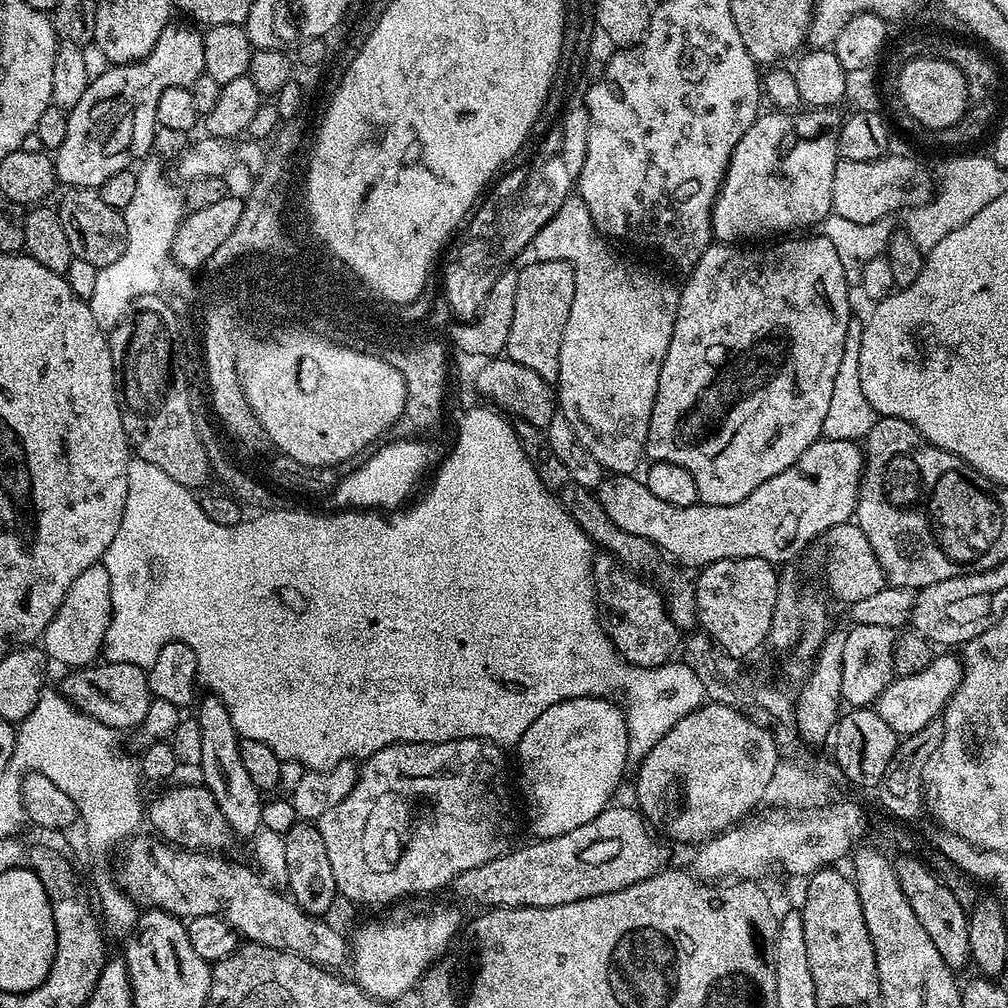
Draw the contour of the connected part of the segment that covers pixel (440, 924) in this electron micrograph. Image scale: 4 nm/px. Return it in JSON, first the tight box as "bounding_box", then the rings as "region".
{"bounding_box":[350,912,460,1002],"region":[[[436,912],[433,916],[404,916],[401,920],[372,920],[364,924],[350,940],[350,968],[356,971],[355,983],[368,996],[376,1000],[395,1002],[399,996],[415,989],[423,980],[429,967],[443,957],[457,939],[456,931],[460,928],[460,916],[456,912]]]}

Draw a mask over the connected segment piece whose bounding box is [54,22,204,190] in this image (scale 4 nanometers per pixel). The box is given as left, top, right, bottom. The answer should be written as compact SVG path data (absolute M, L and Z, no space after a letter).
M170 22L162 30L157 44L142 60L109 66L101 76L89 80L86 94L82 94L78 106L68 112L66 138L54 152L56 179L61 185L99 190L106 178L129 171L133 167L132 160L143 161L153 151L153 140L158 127L158 98L162 98L167 88L191 88L192 83L204 75L204 38L191 23L188 24Z

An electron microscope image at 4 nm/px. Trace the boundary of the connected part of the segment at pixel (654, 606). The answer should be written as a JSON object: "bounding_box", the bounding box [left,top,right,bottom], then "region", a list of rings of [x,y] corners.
{"bounding_box":[592,554,682,668],"region":[[[596,554],[592,557],[592,584],[596,588],[596,602],[600,609],[600,625],[604,633],[612,640],[612,645],[620,652],[623,660],[634,666],[643,668],[657,668],[669,663],[672,656],[677,655],[682,644],[682,632],[676,628],[674,621],[668,616],[668,608],[664,598],[651,583],[643,584],[643,579],[637,578],[629,572],[623,564],[618,563],[613,556]]]}

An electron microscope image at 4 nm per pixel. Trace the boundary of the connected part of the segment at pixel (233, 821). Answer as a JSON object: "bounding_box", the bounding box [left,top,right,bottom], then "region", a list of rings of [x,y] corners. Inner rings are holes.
{"bounding_box":[194,695,265,838],"region":[[[205,695],[205,700],[199,701],[200,709],[194,712],[194,717],[202,732],[202,758],[198,772],[204,775],[203,787],[210,789],[214,794],[214,802],[218,802],[218,810],[222,810],[222,818],[226,818],[237,837],[251,838],[262,827],[262,810],[265,801],[258,786],[250,779],[246,766],[242,766],[240,753],[239,732],[234,730],[232,712],[226,710],[224,703],[216,696]],[[261,799],[261,800],[260,800]]]}

